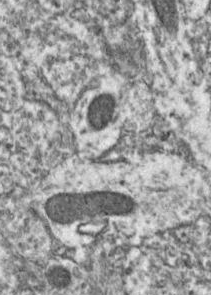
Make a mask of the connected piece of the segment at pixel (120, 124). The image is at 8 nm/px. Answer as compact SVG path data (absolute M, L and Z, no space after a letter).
M145 67L145 79L143 80L135 80L134 82L129 82L124 75L122 75L117 69L113 70L113 73L111 74L105 74L97 78L97 80L92 83L88 88L86 88L81 95L78 97L74 105L71 107L70 112L70 127L74 135L74 140L76 144L76 153L78 153L80 156L86 159L90 160L98 160L102 155L107 153L109 150L117 147L118 143L120 142L122 138L122 134L125 131L126 133L146 133L148 128L153 122L153 119L156 115L155 107L154 107L154 101L153 101L153 95L151 92L150 87L147 85L147 71Z

